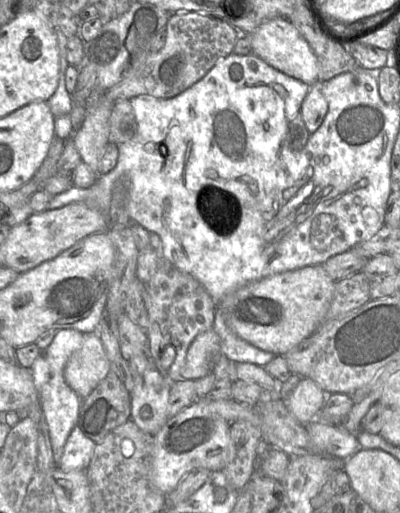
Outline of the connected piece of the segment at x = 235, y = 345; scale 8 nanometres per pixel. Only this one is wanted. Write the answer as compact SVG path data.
M218 306L214 317L213 329L220 337L221 352L234 362L265 366L276 357L274 353L261 350L240 338L227 324L224 318L224 311L219 309Z

